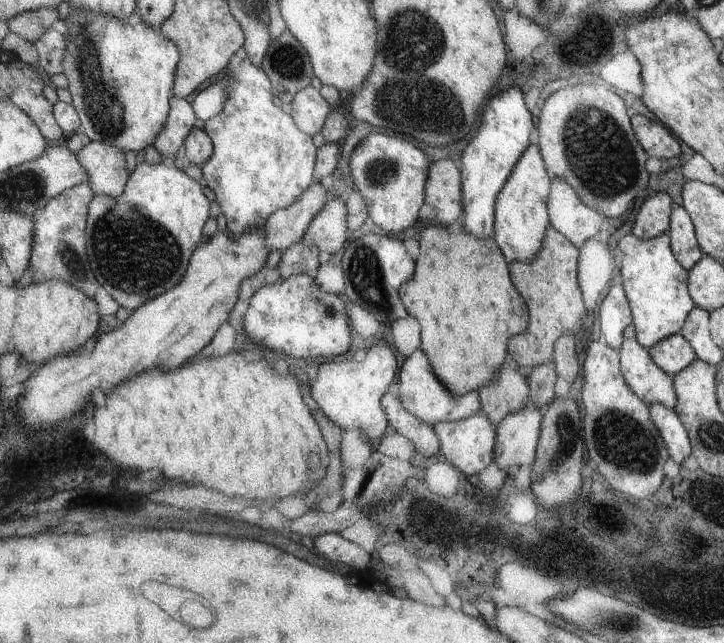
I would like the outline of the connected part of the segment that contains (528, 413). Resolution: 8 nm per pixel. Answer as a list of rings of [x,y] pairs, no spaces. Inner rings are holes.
[[[531,403],[517,413],[509,413],[495,426],[496,440],[492,461],[500,470],[530,466],[536,457],[542,416]]]

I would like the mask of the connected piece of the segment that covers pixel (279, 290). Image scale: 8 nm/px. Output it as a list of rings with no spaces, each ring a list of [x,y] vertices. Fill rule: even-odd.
[[[309,275],[288,276],[261,287],[249,299],[242,329],[250,342],[259,344],[267,355],[285,353],[310,360],[316,356],[339,356],[349,348],[349,328],[343,302],[335,294],[321,292]]]

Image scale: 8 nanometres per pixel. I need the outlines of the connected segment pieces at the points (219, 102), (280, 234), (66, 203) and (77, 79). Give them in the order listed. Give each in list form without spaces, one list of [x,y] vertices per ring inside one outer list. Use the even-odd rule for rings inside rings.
[[[225,75],[220,80],[213,82],[198,92],[192,100],[192,109],[196,111],[197,118],[206,121],[212,116],[219,114],[224,106],[226,87],[232,84],[232,78]]]
[[[312,181],[312,184],[304,190],[297,200],[284,209],[276,210],[266,218],[264,230],[267,232],[267,240],[265,242],[267,242],[269,252],[278,250],[282,255],[291,245],[300,242],[309,222],[321,210],[323,206],[321,199],[325,194],[327,194],[327,190],[323,188],[321,183]]]
[[[79,183],[50,198],[48,203],[33,215],[32,248],[28,262],[31,268],[31,283],[61,279],[71,283],[89,298],[93,297],[100,283],[96,281],[88,261],[84,226],[86,210],[94,195],[87,183]]]
[[[71,11],[68,18],[62,25],[58,25],[62,33],[68,39],[67,49],[64,50],[62,73],[68,82],[68,92],[71,97],[70,105],[76,110],[80,118],[79,130],[89,138],[90,141],[97,141],[112,146],[117,150],[123,152],[135,152],[139,156],[143,153],[143,148],[152,144],[160,130],[164,128],[165,121],[168,120],[167,116],[167,98],[171,96],[171,84],[174,84],[175,68],[177,61],[180,60],[179,48],[172,40],[167,39],[161,35],[160,32],[154,31],[147,23],[142,23],[140,20],[132,19],[122,23],[112,15],[103,15],[93,13],[92,11]]]

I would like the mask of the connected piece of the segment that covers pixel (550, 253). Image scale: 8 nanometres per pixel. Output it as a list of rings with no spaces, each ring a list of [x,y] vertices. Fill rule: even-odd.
[[[549,224],[543,245],[532,261],[507,264],[513,286],[517,286],[517,292],[523,296],[528,307],[528,328],[509,340],[509,354],[518,366],[533,368],[551,363],[555,342],[561,334],[578,328],[579,316],[583,314],[581,292],[577,288],[578,282],[575,282],[577,247]]]

